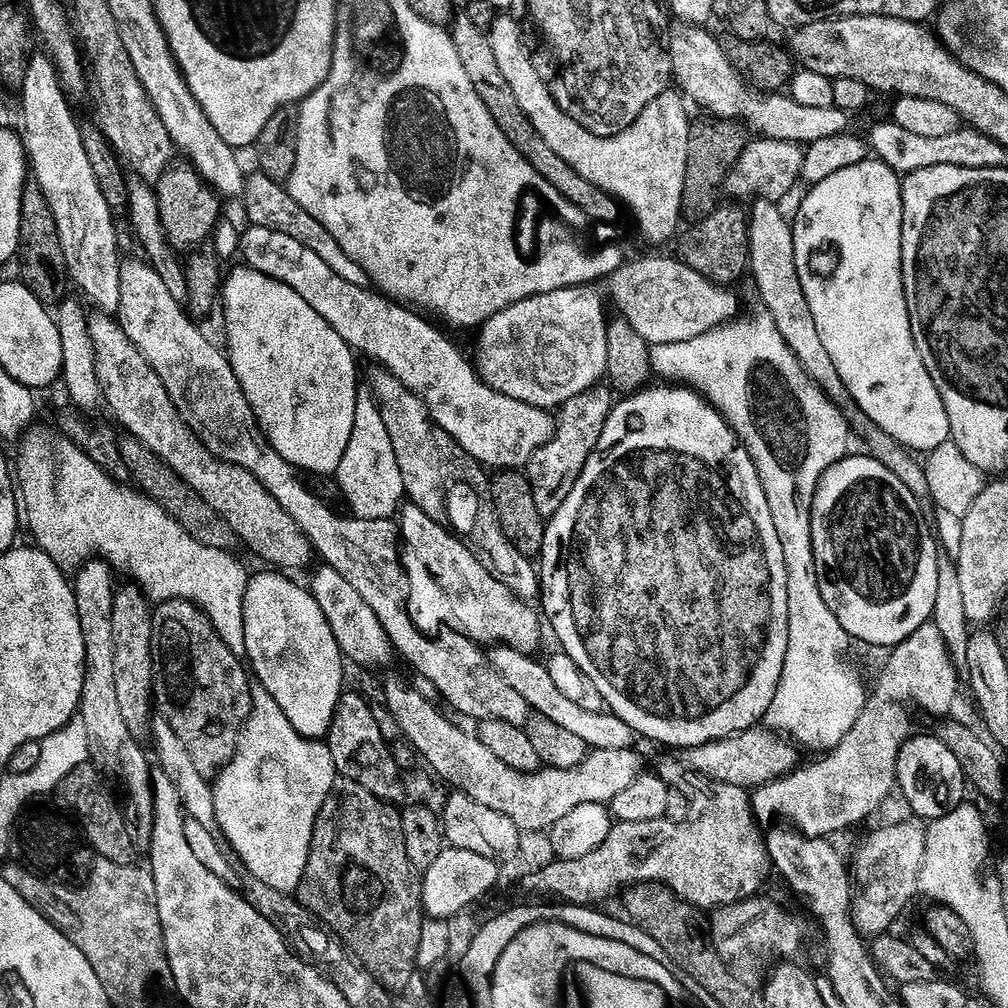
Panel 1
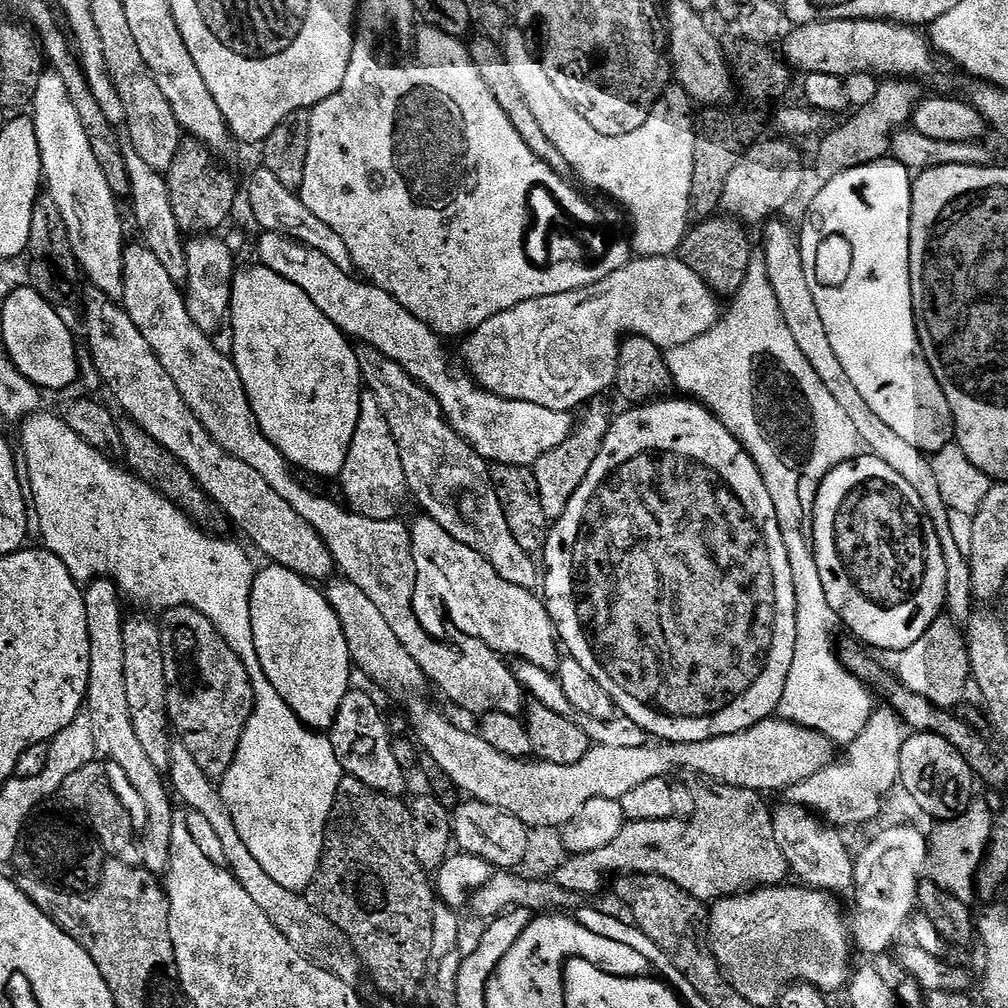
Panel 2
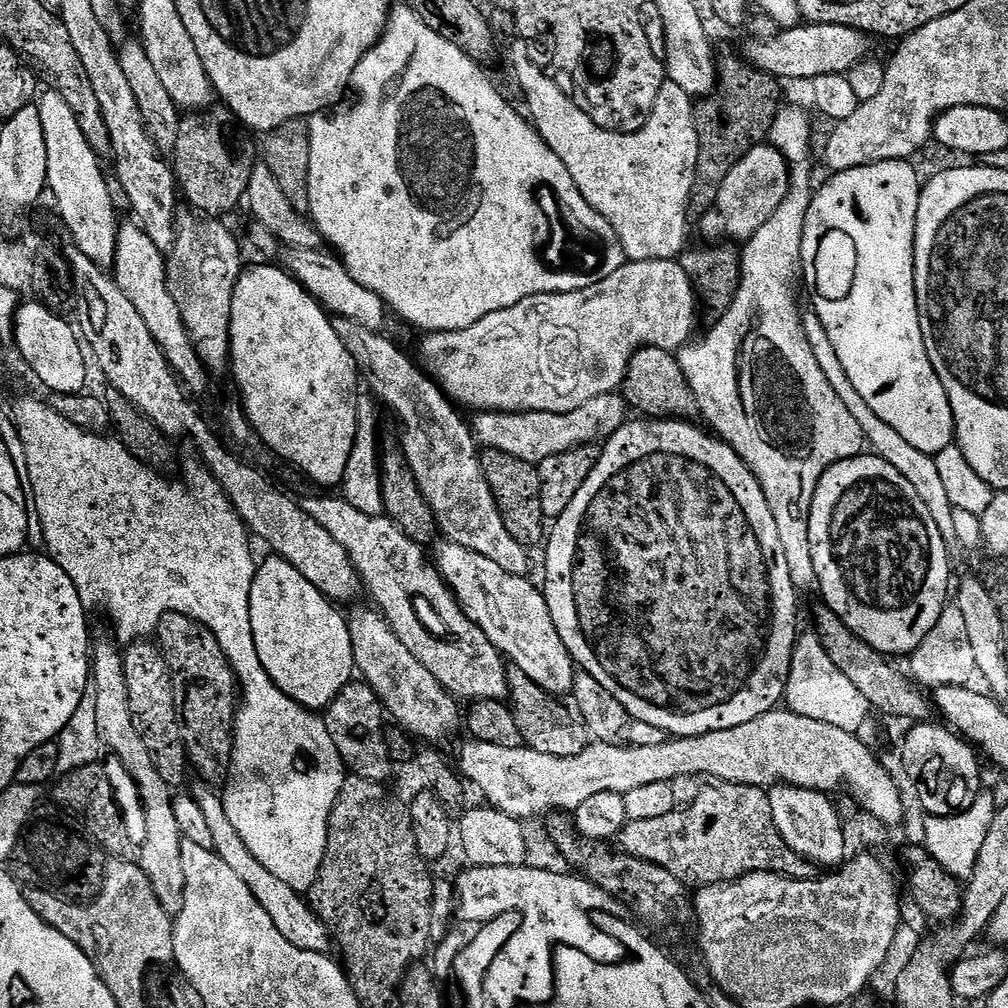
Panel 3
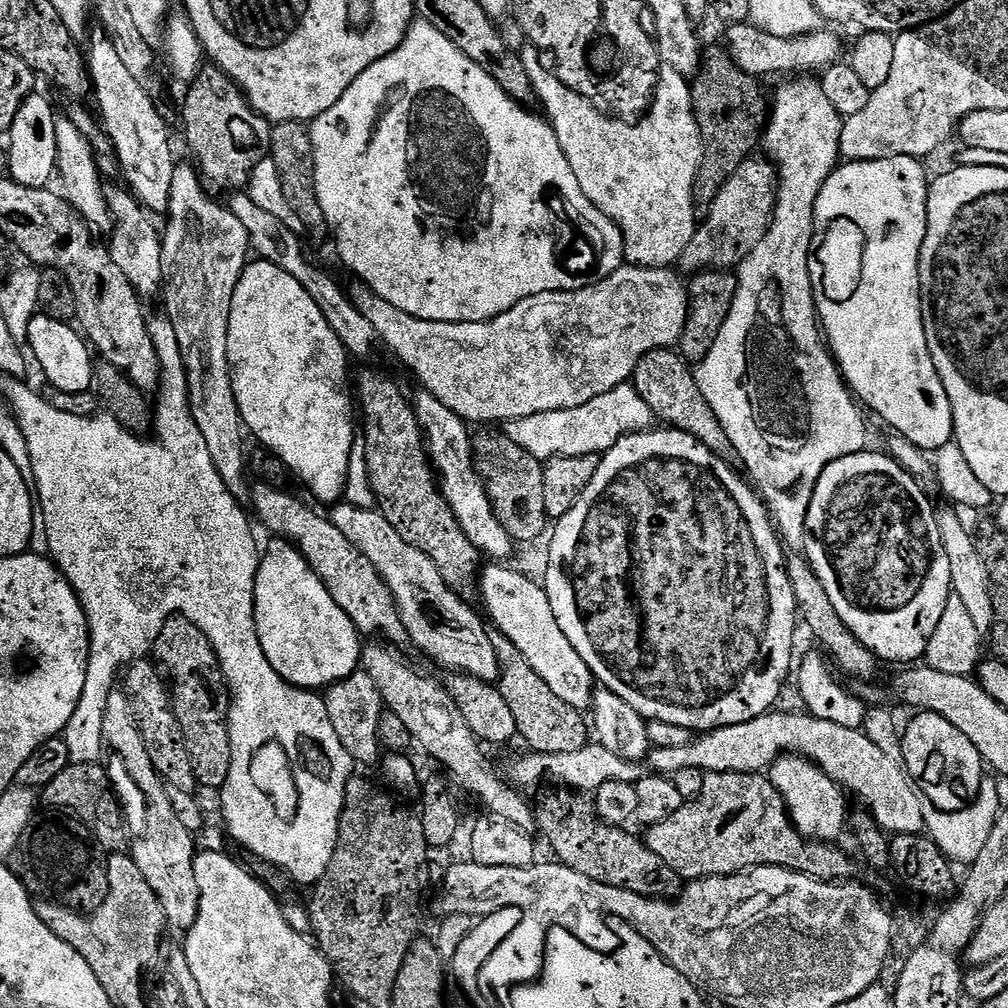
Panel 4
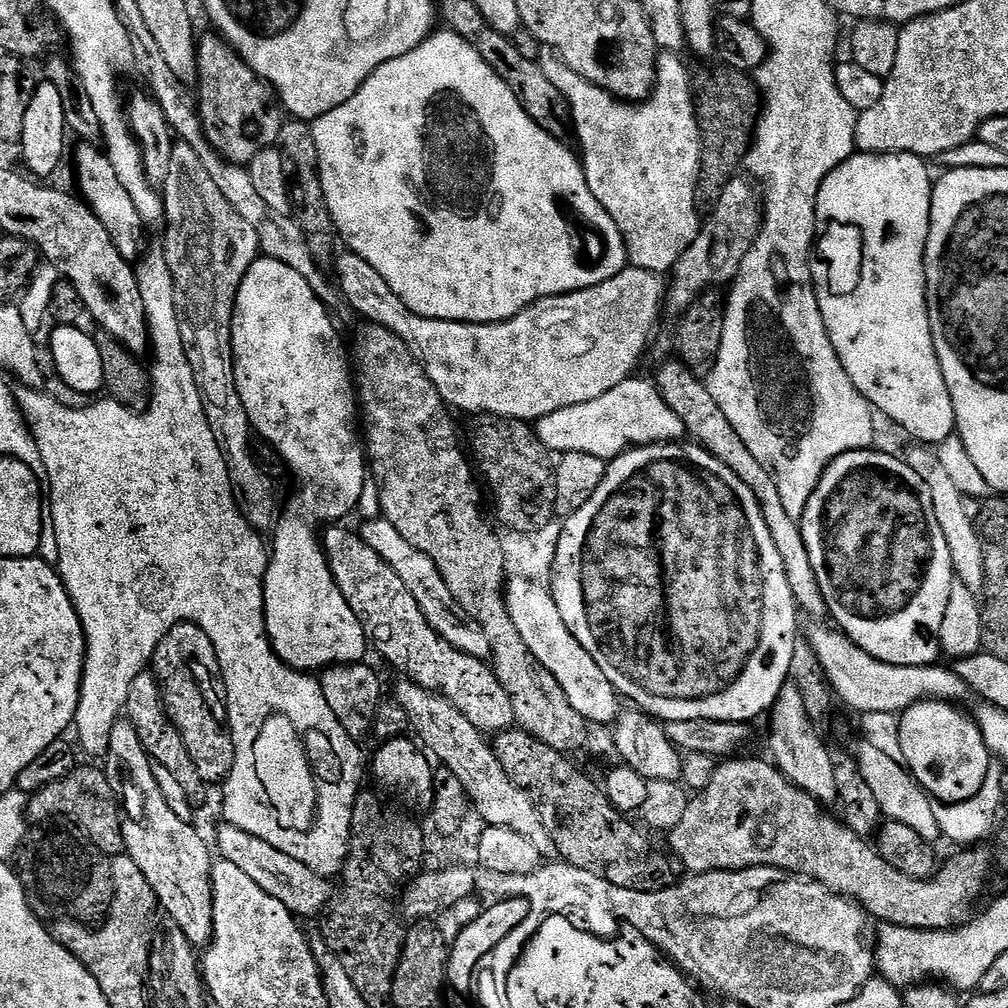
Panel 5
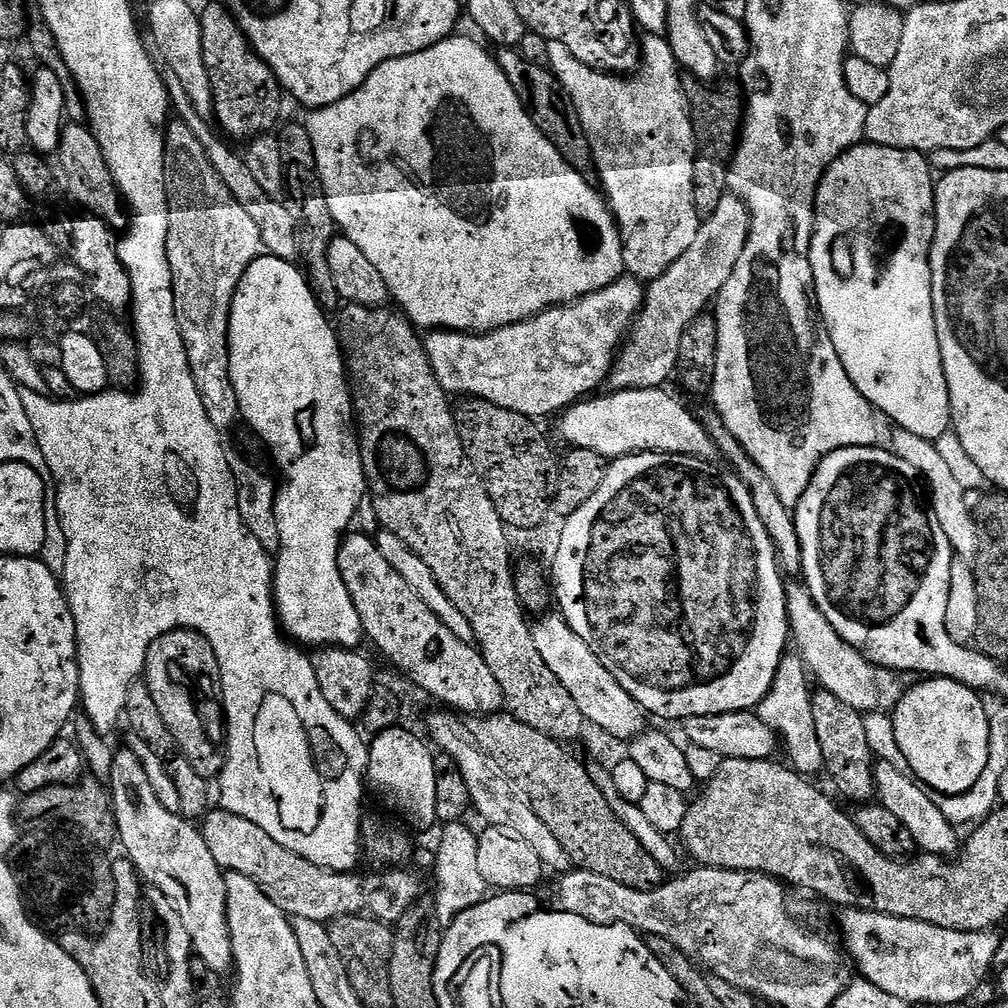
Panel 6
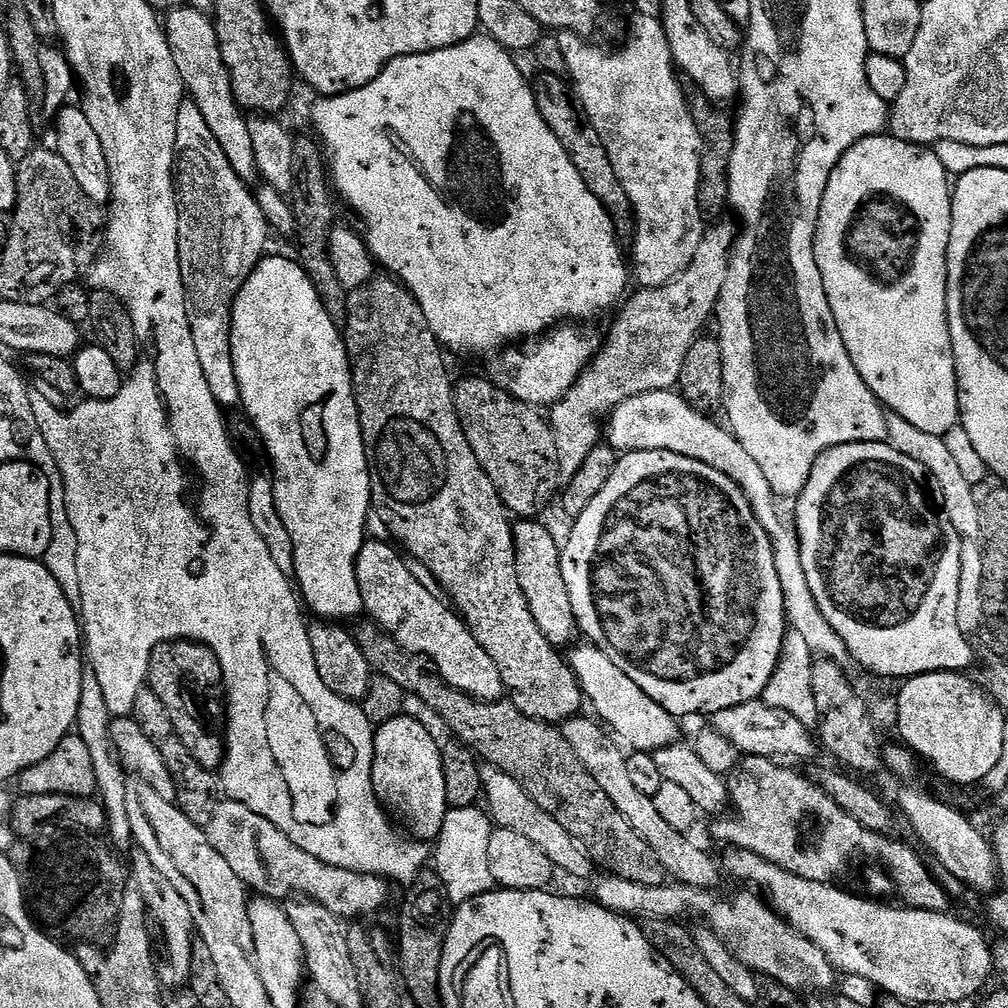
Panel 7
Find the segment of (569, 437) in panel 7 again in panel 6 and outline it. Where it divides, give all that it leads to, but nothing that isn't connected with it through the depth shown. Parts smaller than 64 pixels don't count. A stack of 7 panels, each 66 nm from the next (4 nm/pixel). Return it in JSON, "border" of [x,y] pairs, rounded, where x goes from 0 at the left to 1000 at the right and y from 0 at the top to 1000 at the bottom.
{"border":[[[723,192],[716,196],[716,200],[712,200],[712,208],[708,208],[708,212],[697,215],[694,227],[692,228],[692,236],[688,236],[688,241],[685,243],[685,248],[681,248],[681,252],[677,252],[677,256],[673,256],[673,260],[669,260],[669,264],[665,264],[665,268],[661,268],[661,272],[657,272],[649,279],[646,279],[645,285],[642,287],[639,295],[639,304],[635,308],[634,314],[627,323],[627,328],[622,334],[621,340],[618,342],[617,348],[612,354],[612,359],[607,364],[607,370],[603,373],[601,381],[604,386],[612,389],[620,389],[622,385],[659,385],[662,382],[662,377],[666,375],[667,368],[672,368],[675,361],[674,344],[677,342],[677,333],[682,325],[694,313],[703,309],[704,303],[713,294],[716,284],[720,284],[720,280],[724,280],[724,272],[728,272],[728,264],[732,264],[732,256],[736,256],[736,248],[740,248],[740,240],[746,231],[746,212],[742,207],[741,202],[729,192]]]}

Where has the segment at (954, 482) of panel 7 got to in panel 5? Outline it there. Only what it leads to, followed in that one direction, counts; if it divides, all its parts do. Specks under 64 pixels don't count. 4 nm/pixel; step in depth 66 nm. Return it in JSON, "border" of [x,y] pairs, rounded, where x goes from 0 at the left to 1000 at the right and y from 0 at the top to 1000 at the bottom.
{"border":[[[905,442],[895,448],[895,454],[919,482],[923,482],[923,495],[927,498],[927,514],[931,514],[931,522],[935,522],[935,530],[938,530],[938,542],[942,542],[944,566],[951,578],[969,589],[976,586],[976,537],[972,535],[966,512],[960,509],[958,494],[946,482],[945,476],[938,470],[938,463],[930,454],[928,447],[921,442]]]}

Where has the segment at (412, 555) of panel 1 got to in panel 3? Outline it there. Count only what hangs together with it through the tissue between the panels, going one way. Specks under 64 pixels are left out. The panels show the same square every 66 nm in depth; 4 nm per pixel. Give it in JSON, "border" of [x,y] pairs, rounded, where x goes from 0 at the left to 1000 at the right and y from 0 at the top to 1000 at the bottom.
{"border":[[[439,539],[433,544],[431,563],[440,572],[441,579],[448,584],[448,589],[455,597],[457,605],[475,621],[478,629],[482,629],[482,633],[496,646],[497,651],[506,656],[507,662],[518,665],[522,673],[538,681],[538,685],[549,691],[560,692],[560,689],[563,691],[570,681],[573,660],[562,645],[562,637],[558,637],[550,621],[550,613],[546,613],[546,605],[539,586],[533,580],[531,583],[523,570],[511,571],[503,568],[493,559],[486,558],[486,554],[480,554],[470,546],[459,544],[457,540]]]}

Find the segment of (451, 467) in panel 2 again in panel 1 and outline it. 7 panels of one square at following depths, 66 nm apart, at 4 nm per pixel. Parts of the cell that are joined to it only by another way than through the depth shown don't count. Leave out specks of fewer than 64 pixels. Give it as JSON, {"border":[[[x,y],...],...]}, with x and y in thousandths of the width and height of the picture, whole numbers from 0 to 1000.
{"border":[[[382,367],[377,371],[378,373],[373,377],[373,385],[371,384],[371,392],[377,402],[379,419],[383,419],[383,431],[387,431],[387,438],[391,438],[391,450],[395,454],[395,466],[399,466],[399,478],[404,495],[415,501],[423,510],[427,510],[431,518],[447,525],[450,531],[467,545],[475,555],[476,561],[516,595],[530,597],[528,595],[532,594],[533,596],[538,587],[535,566],[527,555],[518,551],[503,536],[495,520],[488,496],[488,480],[486,474],[484,476],[482,472],[484,470],[480,462],[473,459],[446,431],[438,428],[430,417],[426,416],[424,403],[411,390],[407,390],[399,379]]]}

